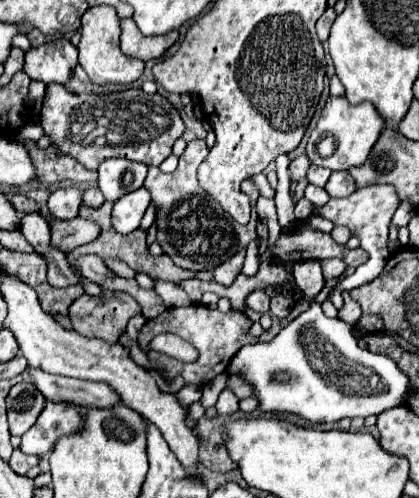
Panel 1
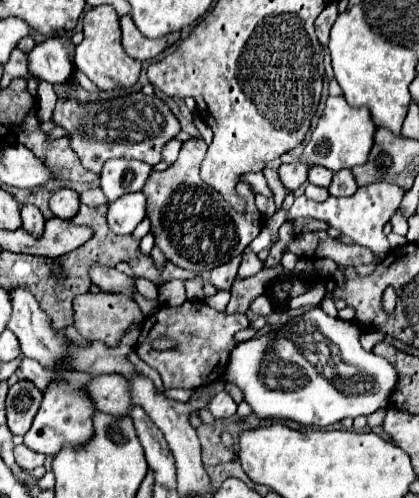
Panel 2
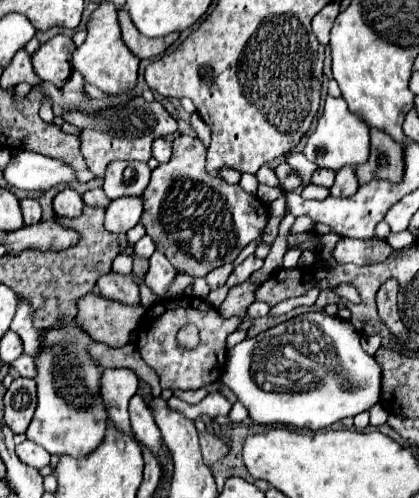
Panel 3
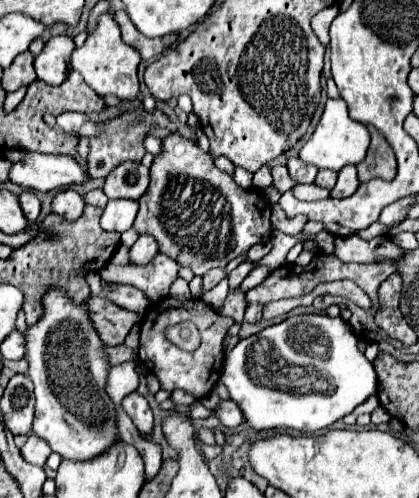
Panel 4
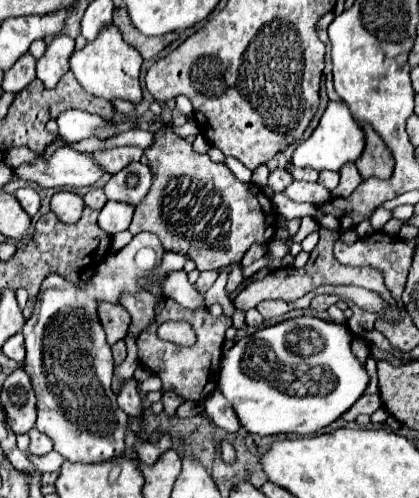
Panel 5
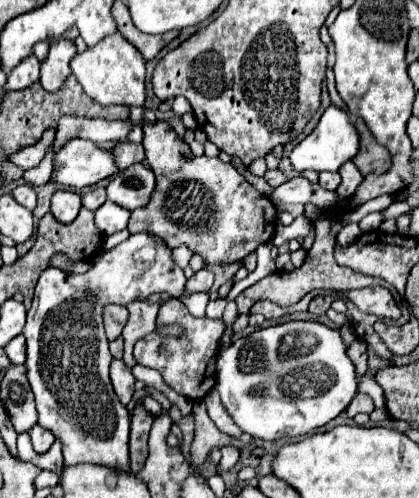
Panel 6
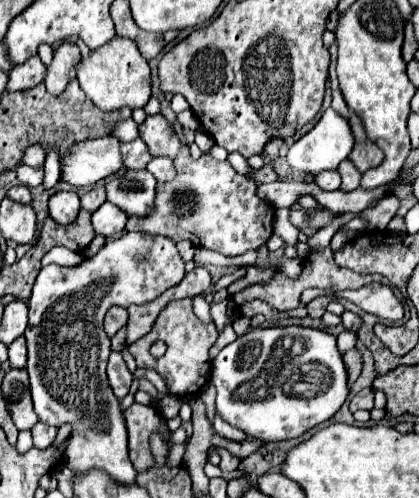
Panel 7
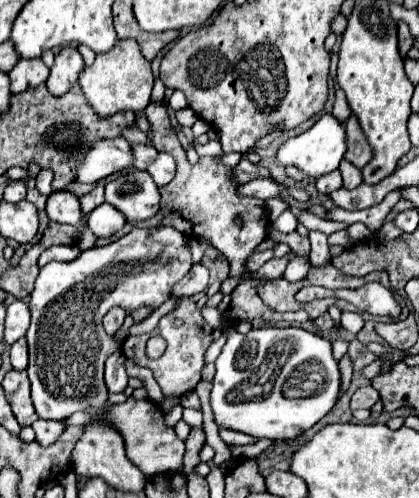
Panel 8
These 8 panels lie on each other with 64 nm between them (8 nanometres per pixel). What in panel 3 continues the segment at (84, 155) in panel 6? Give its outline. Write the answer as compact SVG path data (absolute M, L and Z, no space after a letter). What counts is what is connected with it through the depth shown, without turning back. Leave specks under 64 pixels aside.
M30 150L12 152L8 166L2 170L2 176L14 188L40 192L46 192L56 184L76 180L72 168L60 164L60 160L52 160Z

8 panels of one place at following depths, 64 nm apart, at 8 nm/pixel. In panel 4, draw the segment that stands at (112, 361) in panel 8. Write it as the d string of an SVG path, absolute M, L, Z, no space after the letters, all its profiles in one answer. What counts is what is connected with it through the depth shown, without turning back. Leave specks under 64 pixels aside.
M134 392L132 396L124 398L124 410L128 412L128 416L132 418L134 426L138 428L138 432L142 436L150 436L154 430L154 418L152 418L152 410L146 402L144 396L140 396L138 392Z

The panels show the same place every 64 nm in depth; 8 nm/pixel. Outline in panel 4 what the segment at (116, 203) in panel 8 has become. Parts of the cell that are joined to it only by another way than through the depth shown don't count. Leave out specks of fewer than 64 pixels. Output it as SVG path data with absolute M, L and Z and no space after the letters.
M124 162L116 166L108 176L104 184L104 194L108 198L130 198L138 200L150 182L148 168L140 162Z

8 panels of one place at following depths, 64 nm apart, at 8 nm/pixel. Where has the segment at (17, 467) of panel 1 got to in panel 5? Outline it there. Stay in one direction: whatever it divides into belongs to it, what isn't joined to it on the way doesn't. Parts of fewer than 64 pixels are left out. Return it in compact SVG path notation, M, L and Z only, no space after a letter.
M34 428L28 432L30 436L30 446L26 450L28 456L44 456L52 450L52 442L48 440L48 436L42 436L42 432L36 432Z

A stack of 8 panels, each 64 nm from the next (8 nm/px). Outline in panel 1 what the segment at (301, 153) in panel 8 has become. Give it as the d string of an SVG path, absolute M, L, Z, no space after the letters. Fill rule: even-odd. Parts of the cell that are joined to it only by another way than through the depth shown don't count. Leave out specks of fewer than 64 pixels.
M330 96L324 110L322 110L322 116L316 124L316 130L308 138L306 154L312 160L312 164L316 164L316 166L330 168L330 170L348 170L350 166L364 164L364 160L368 158L368 154L370 154L372 146L376 144L382 130L384 130L384 118L378 114L378 110L376 110L376 106L372 106L372 102L350 106L350 102L344 96L340 96L340 98ZM328 134L336 138L338 146L336 146L336 152L332 156L322 158L322 156L318 156L316 144L322 136L328 136Z

